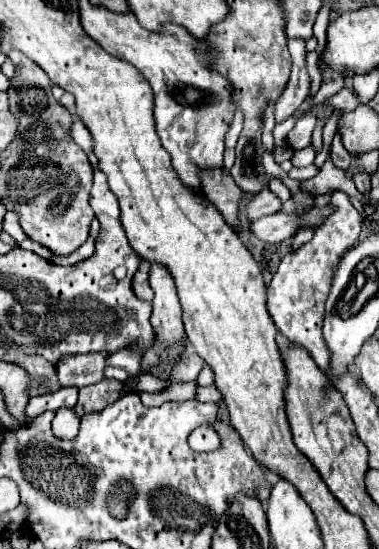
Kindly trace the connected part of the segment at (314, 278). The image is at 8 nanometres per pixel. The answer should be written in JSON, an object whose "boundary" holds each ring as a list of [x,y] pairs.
{"boundary":[[[334,192],[330,206],[334,206],[330,218],[326,216],[322,226],[316,226],[314,238],[306,244],[302,244],[296,250],[290,250],[282,262],[280,270],[274,274],[272,282],[266,288],[266,304],[268,312],[278,328],[292,344],[306,348],[314,362],[320,366],[320,370],[326,370],[330,362],[330,354],[326,350],[326,342],[322,338],[322,310],[324,302],[330,294],[330,286],[334,280],[334,270],[342,256],[358,244],[360,232],[362,232],[362,216],[358,216],[358,210],[352,206],[350,196],[346,192]]]}

